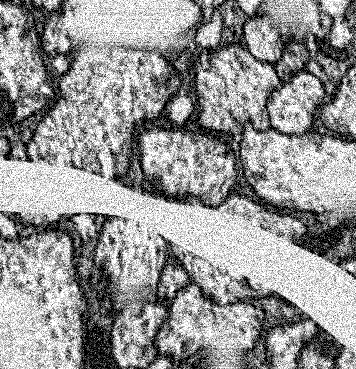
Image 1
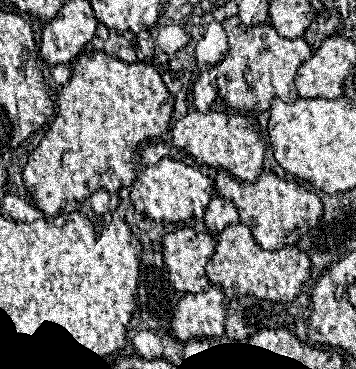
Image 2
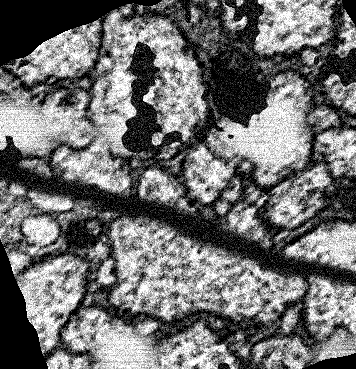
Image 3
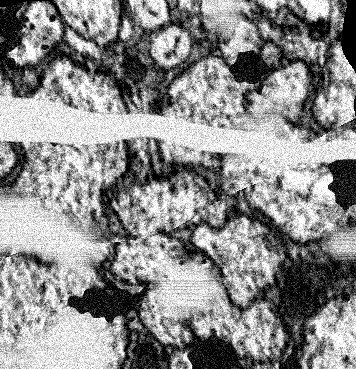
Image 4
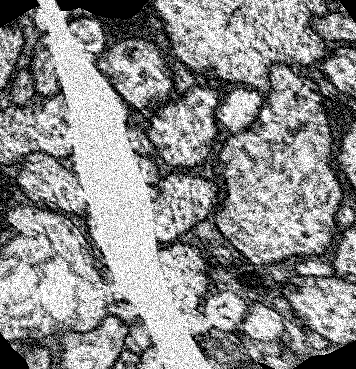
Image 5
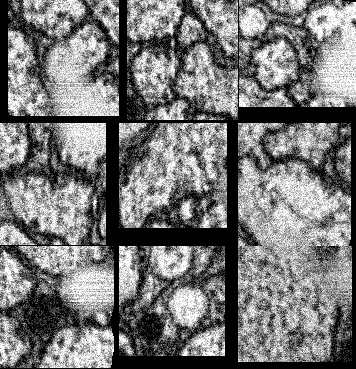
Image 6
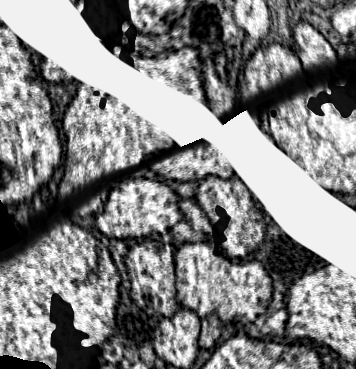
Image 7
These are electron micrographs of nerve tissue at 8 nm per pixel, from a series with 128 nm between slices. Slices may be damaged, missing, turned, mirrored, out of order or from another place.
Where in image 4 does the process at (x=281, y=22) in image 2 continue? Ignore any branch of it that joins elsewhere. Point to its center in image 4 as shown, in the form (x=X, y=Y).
(x=239, y=41)

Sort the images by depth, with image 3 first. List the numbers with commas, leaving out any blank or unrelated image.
3, 7, 5, 4, 6, 2, 1

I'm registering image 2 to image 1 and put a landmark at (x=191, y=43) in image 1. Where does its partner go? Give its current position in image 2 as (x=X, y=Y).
(x=191, y=66)

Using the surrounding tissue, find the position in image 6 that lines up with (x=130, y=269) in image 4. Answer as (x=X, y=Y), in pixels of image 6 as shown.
(x=132, y=16)

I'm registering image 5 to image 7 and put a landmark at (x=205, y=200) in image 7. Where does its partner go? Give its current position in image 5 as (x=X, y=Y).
(x=145, y=167)

